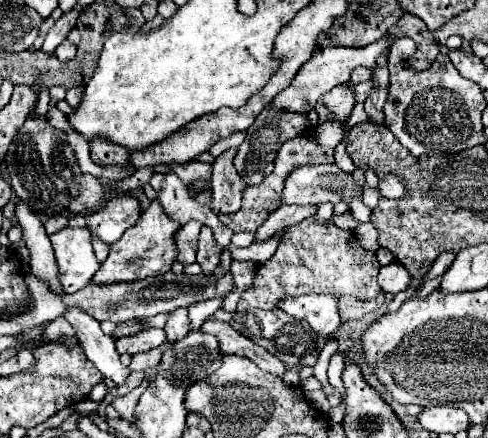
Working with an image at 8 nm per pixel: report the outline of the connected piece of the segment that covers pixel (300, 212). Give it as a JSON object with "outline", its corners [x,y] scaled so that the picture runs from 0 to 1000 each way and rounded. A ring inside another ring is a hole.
{"outline":[[[578,468],[574,477],[566,477],[561,486],[553,486],[553,495],[529,518],[529,527],[520,532],[520,555],[537,555],[545,546],[553,546],[557,537],[582,527],[582,518],[607,514],[627,495],[639,495],[648,486],[648,468],[627,468],[627,473],[611,473],[611,468]]]}

